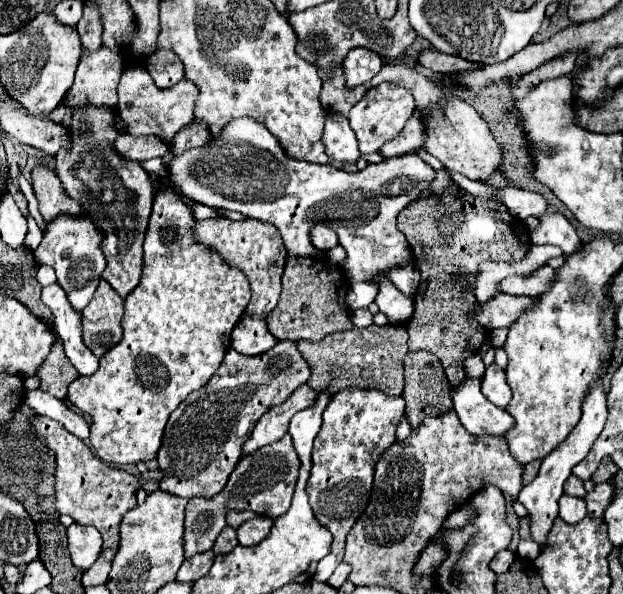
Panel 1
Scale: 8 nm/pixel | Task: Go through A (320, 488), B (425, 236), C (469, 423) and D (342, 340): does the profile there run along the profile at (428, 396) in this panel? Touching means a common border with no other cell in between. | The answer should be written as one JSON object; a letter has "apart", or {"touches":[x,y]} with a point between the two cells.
{"A":{"touches":[404,404]},"B":{"touches":[438,360]},"C":{"touches":[451,398]},"D":{"touches":[403,373]}}

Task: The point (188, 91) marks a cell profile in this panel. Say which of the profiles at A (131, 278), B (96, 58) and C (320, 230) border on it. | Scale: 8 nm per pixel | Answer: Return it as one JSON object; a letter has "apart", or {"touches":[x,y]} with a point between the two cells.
{"A":{"touches":[122,119]},"B":{"touches":[117,86]},"C":"apart"}

